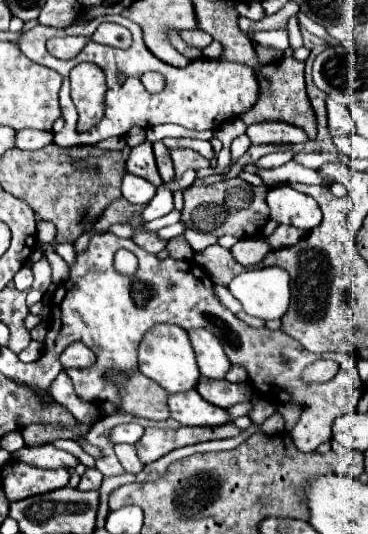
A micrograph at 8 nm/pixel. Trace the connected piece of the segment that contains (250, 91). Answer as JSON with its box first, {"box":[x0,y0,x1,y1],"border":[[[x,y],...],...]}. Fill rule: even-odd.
{"box":[18,16,258,146],"border":[[[100,16],[94,18],[88,24],[78,24],[78,26],[68,26],[68,28],[50,28],[50,26],[42,26],[38,24],[36,28],[22,32],[18,38],[18,48],[22,50],[24,56],[28,56],[32,62],[54,68],[62,78],[62,88],[60,88],[60,110],[62,110],[62,120],[66,122],[64,128],[54,134],[54,142],[58,146],[84,146],[84,144],[96,144],[100,140],[112,138],[112,136],[126,136],[128,130],[132,126],[140,126],[140,128],[150,128],[156,124],[178,124],[184,126],[188,130],[216,130],[218,126],[222,126],[226,120],[230,118],[238,118],[244,112],[248,112],[256,100],[258,100],[258,84],[256,84],[256,74],[240,62],[230,62],[230,60],[210,60],[210,58],[198,58],[192,60],[186,68],[174,68],[170,64],[160,62],[156,56],[152,56],[152,52],[144,46],[142,40],[142,30],[138,24],[134,24],[132,20],[124,18],[124,16]],[[104,22],[114,22],[120,24],[124,28],[128,28],[134,36],[132,46],[128,50],[120,50],[120,48],[112,48],[106,44],[98,44],[94,40],[88,40],[88,44],[84,46],[84,50],[68,62],[56,60],[54,56],[50,56],[46,52],[46,40],[52,36],[92,36],[96,32],[96,28]],[[80,62],[92,62],[98,68],[104,68],[106,74],[106,100],[104,100],[104,118],[92,126],[88,132],[78,132],[76,124],[78,124],[78,112],[74,108],[74,103],[70,95],[70,70],[80,64]],[[116,72],[124,72],[128,78],[126,82],[118,82]],[[146,72],[158,72],[164,76],[164,88],[160,92],[148,92],[146,86],[142,84],[142,76]]]}

